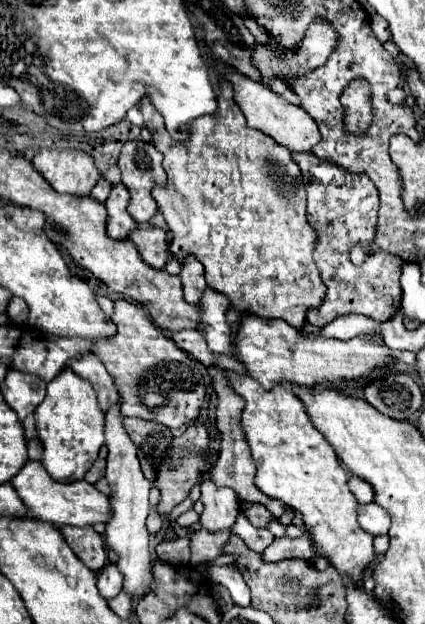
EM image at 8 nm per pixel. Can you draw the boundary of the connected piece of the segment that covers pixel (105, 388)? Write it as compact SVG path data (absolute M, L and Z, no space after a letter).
M94 353L70 359L66 363L66 369L72 369L76 375L80 375L82 379L86 379L94 385L94 391L98 393L98 403L100 403L102 411L106 411L112 403L116 403L120 399L110 373L106 371L102 361Z

